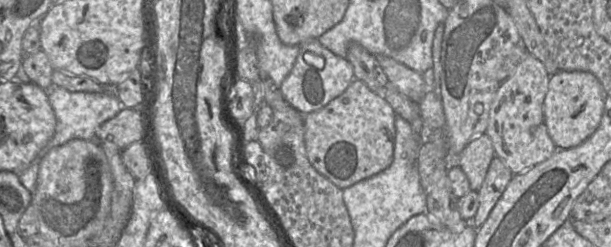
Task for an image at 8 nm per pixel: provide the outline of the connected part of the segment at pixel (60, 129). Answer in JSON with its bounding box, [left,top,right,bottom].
[18,86,126,193]

